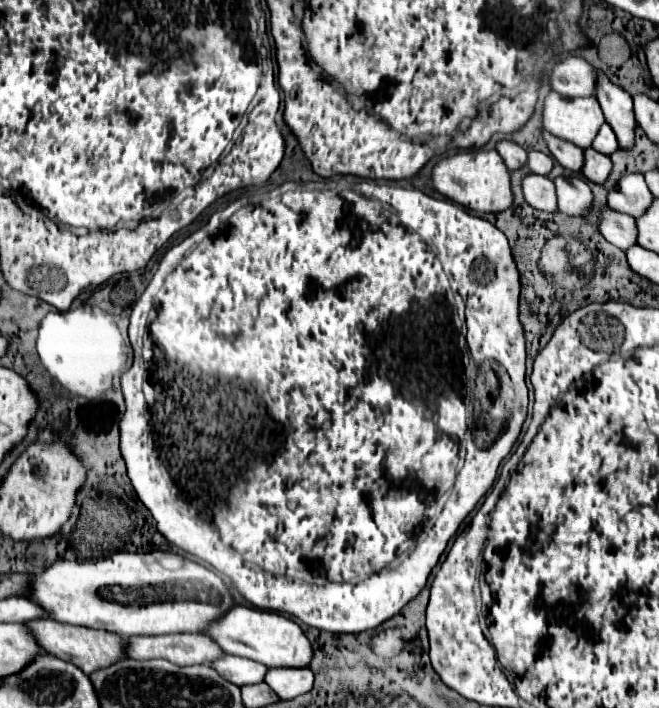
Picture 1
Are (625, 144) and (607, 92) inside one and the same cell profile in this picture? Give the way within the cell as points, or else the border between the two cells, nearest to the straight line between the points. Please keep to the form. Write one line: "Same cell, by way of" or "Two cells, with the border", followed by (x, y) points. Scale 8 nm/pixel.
Same cell, by way of (616, 97)

